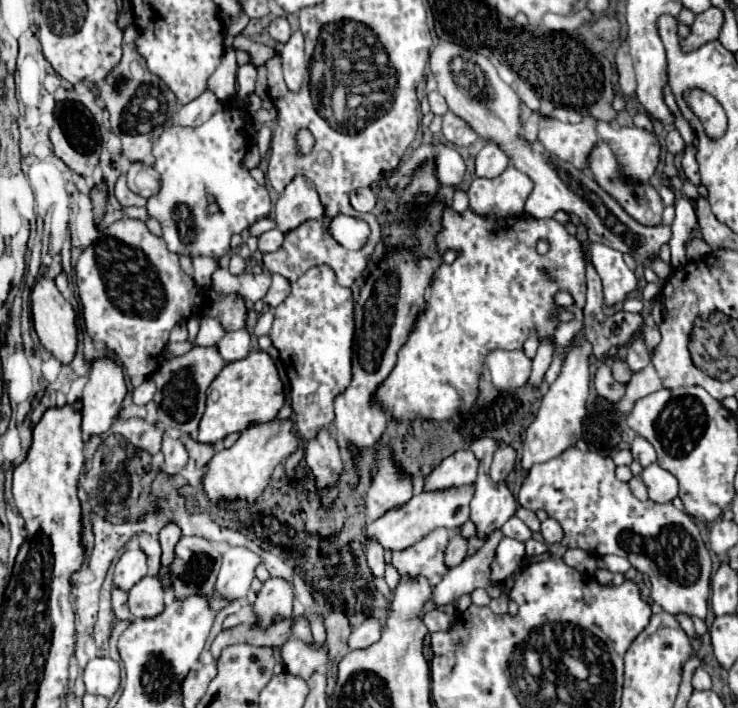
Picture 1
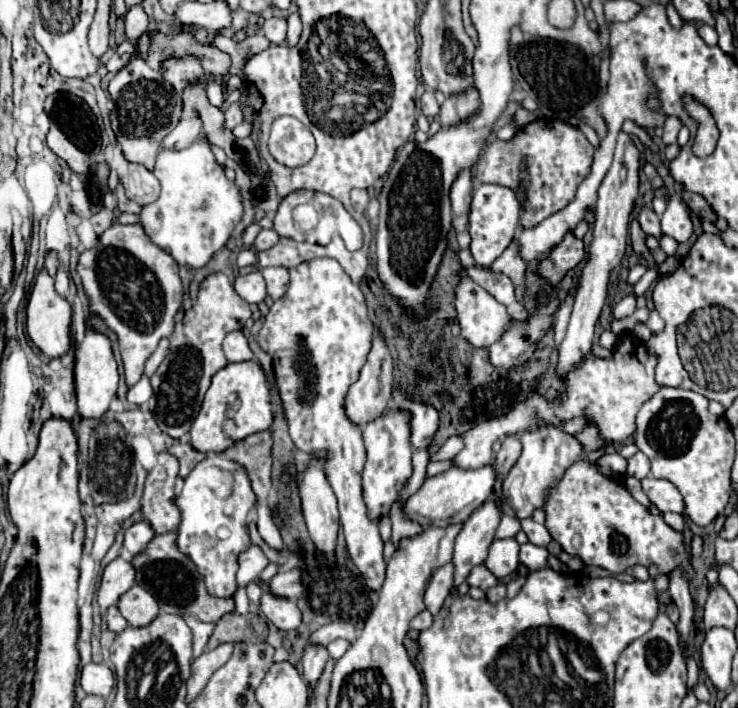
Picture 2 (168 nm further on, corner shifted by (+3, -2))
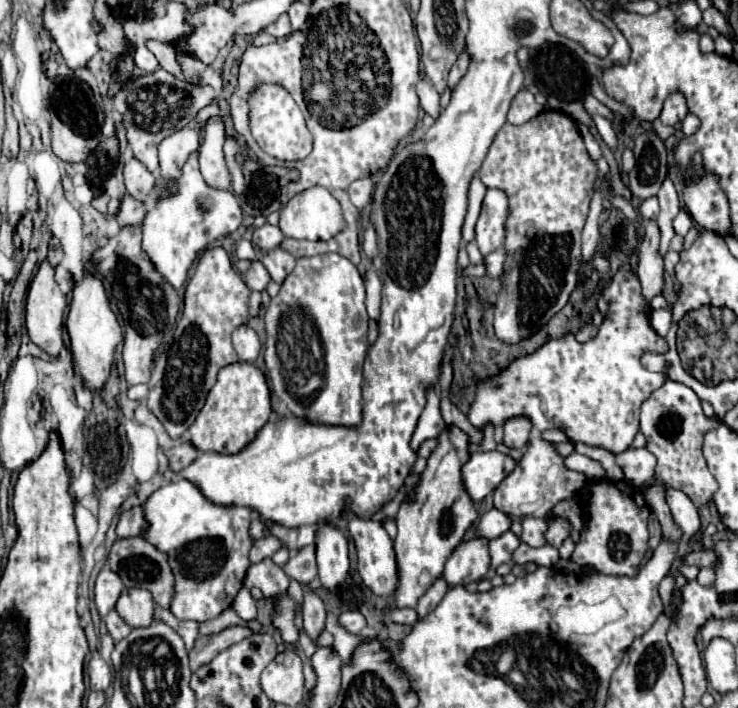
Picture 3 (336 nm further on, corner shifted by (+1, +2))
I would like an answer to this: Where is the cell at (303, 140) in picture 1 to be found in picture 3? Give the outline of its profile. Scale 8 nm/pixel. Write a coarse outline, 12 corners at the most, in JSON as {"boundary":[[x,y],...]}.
{"boundary":[[279,85],[251,95],[251,133],[267,155],[305,159],[313,139]]}

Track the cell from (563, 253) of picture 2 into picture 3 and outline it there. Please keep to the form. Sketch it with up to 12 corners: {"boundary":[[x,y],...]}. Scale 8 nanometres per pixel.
{"boundary":[[569,115],[505,123],[477,175],[511,215],[495,335],[567,305],[597,163]]}

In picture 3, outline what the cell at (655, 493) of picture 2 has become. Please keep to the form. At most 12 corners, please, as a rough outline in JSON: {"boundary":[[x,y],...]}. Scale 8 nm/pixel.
{"boundary":[[665,487],[673,519],[683,529],[679,555],[701,529],[697,507],[683,491]]}

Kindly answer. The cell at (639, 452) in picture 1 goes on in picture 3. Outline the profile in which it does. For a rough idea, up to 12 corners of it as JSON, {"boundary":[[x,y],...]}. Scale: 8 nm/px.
{"boundary":[[643,449],[617,455],[625,481],[641,487],[655,475],[655,457]]}

